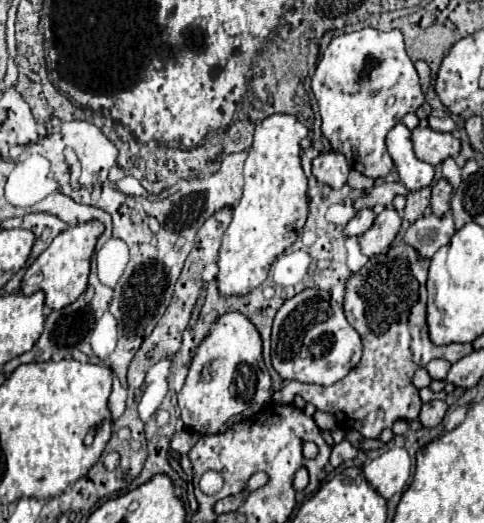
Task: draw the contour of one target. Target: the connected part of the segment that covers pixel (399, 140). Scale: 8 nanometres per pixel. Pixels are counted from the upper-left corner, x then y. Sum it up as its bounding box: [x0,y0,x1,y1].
[387,124,433,190]

